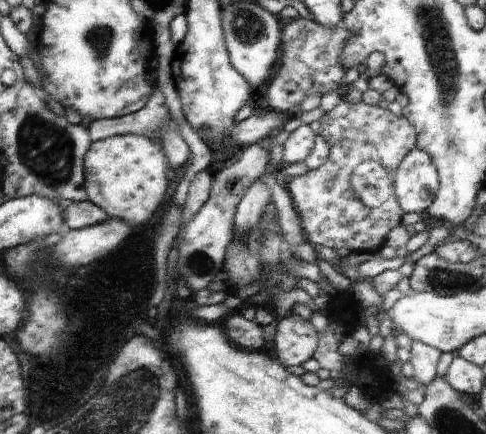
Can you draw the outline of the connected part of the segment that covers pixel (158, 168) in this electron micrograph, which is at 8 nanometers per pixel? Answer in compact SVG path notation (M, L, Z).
M124 134L92 141L84 158L84 185L87 198L102 208L110 218L119 218L119 220L127 222L129 226L142 225L155 214L155 211L161 206L161 202L165 200L167 188L169 188L167 170L169 170L170 164L167 162L162 143L154 142L153 139L145 138L145 136Z

